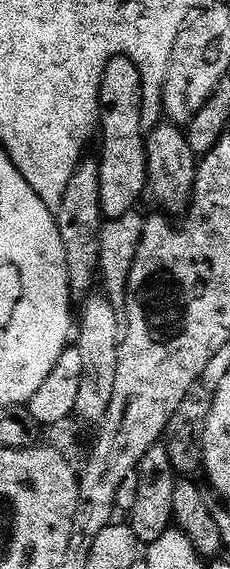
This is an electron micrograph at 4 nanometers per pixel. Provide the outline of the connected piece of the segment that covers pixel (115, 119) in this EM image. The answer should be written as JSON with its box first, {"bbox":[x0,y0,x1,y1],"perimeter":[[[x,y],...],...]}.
{"bbox":[100,55,148,220],"perimeter":[[[117,55],[108,61],[100,85],[100,139],[102,155],[100,173],[100,205],[107,220],[133,212],[148,191],[146,182],[146,135],[142,109],[142,74],[127,55]]]}

